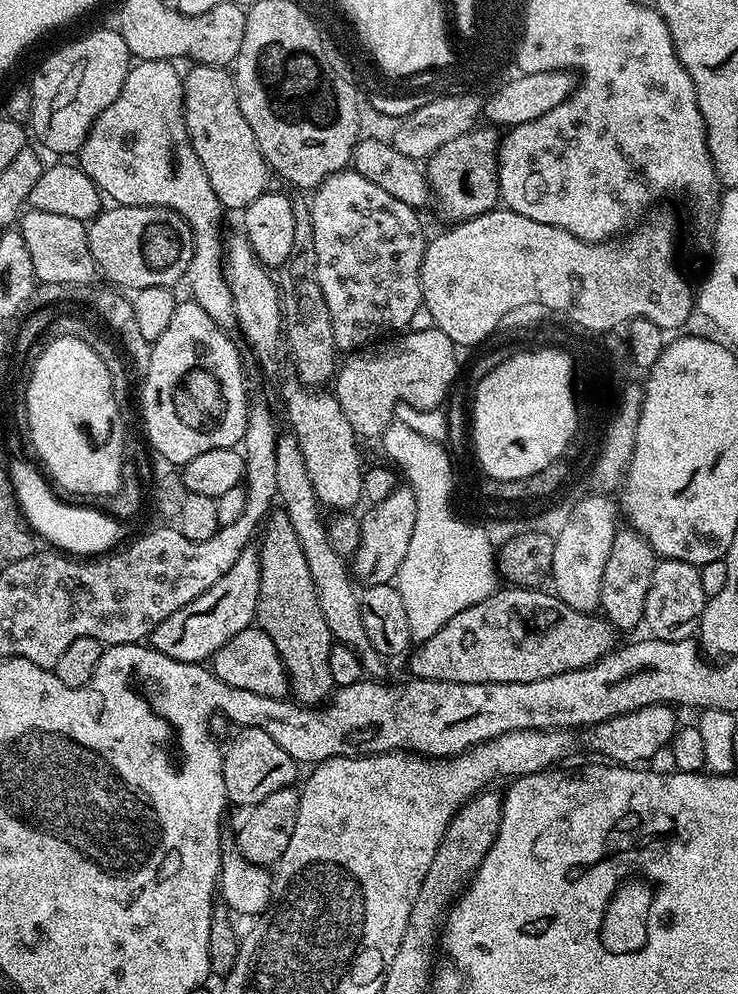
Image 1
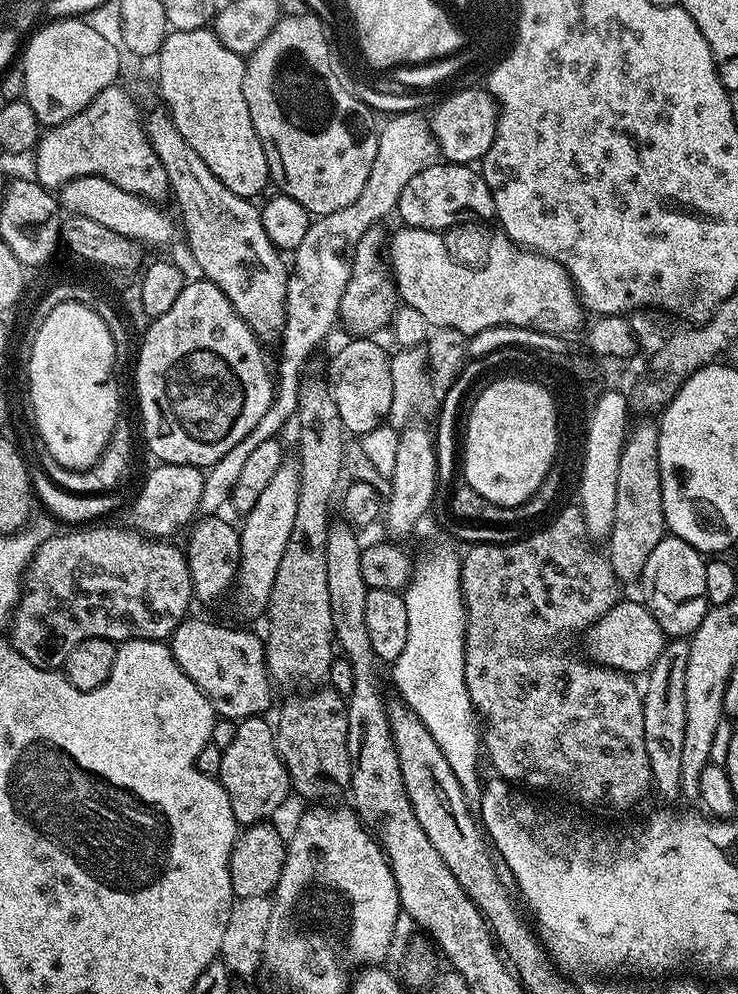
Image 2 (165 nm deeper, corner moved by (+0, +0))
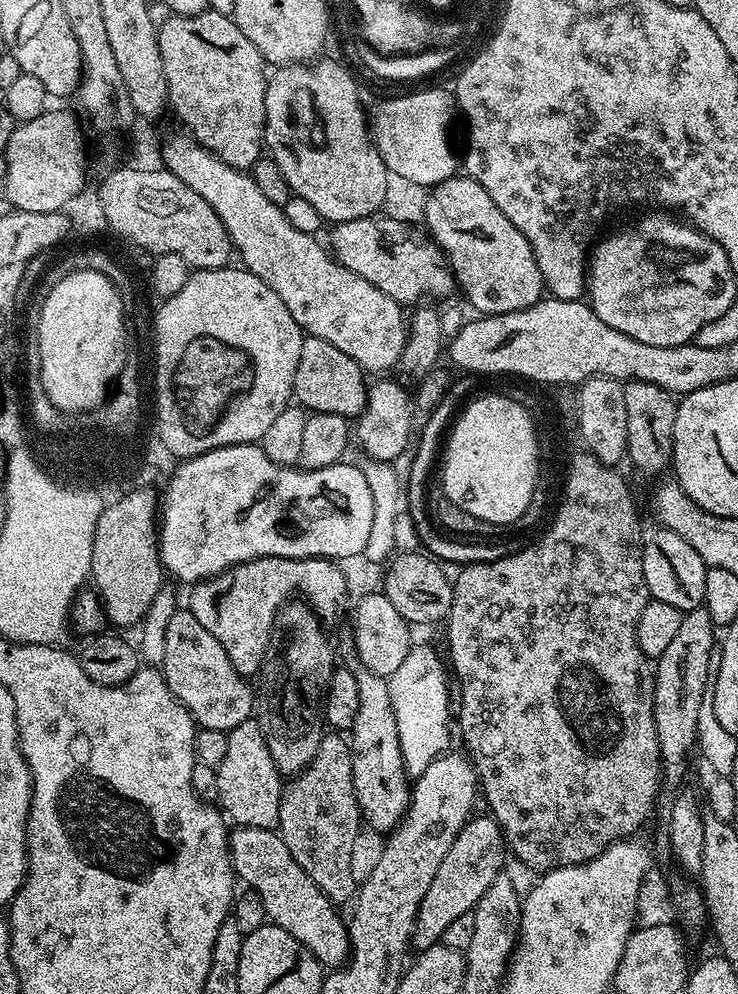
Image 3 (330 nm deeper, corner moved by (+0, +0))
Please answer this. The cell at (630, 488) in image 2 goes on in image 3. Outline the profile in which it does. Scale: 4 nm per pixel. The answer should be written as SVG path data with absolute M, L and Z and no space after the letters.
M630 380L624 384L626 398L626 434L628 435L627 459L640 472L659 477L663 468L672 462L674 446L674 418L676 417L677 397L654 382Z

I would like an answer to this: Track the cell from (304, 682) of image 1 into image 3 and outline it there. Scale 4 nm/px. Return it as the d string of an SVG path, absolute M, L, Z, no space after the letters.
M340 734L321 735L318 754L297 775L283 785L278 810L278 831L286 850L294 854L294 862L310 874L310 878L333 902L351 901L358 891L358 876L352 873L352 851L360 836L362 817L354 794L354 770L352 769L352 746Z

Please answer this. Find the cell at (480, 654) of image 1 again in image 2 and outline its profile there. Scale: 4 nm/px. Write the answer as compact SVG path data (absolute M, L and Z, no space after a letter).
M621 598L586 633L588 639L587 655L597 664L604 664L619 672L629 674L647 673L652 664L662 654L666 637L658 618L639 599Z

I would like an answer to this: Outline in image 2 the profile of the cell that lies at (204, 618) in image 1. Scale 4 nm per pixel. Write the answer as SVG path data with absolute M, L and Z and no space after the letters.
M285 459L284 465L274 474L270 483L258 494L258 502L254 502L254 510L243 513L244 525L239 525L240 533L240 568L236 571L234 593L236 592L236 608L252 620L255 616L263 617L268 607L270 590L274 586L274 574L278 574L278 562L282 562L282 553L286 551L286 542L290 539L290 530L294 527L294 514L298 514L298 490L300 489L300 469L297 461Z

